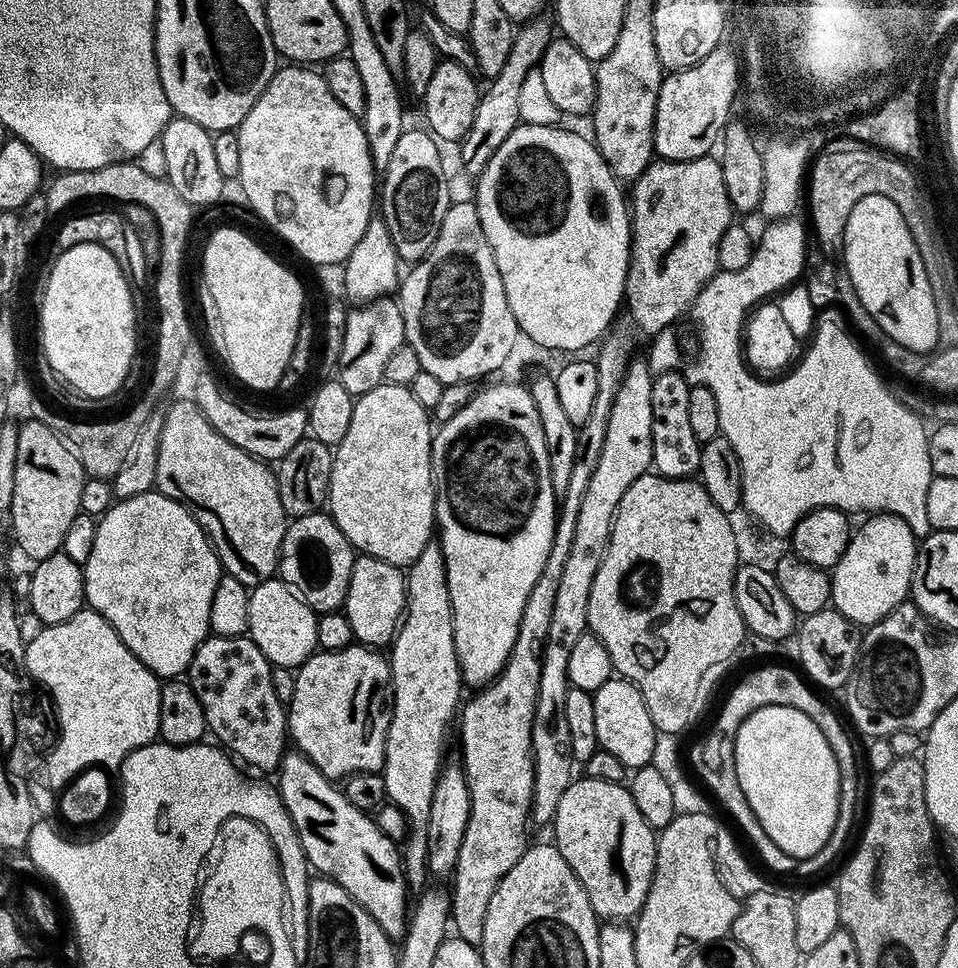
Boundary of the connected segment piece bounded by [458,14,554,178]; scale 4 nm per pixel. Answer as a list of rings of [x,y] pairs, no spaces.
[[[537,14],[532,19],[523,21],[516,28],[516,37],[510,46],[510,55],[507,56],[501,72],[487,81],[488,89],[480,92],[474,122],[458,144],[460,160],[472,178],[479,177],[481,170],[488,165],[490,158],[498,150],[498,146],[502,146],[502,142],[506,142],[506,138],[510,138],[510,134],[522,122],[518,110],[522,84],[527,75],[537,71],[546,46],[554,38],[554,24],[549,17],[548,20],[544,14]]]

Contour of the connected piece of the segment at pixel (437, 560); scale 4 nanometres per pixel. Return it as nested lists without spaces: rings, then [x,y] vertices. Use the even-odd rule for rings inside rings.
[[[430,542],[418,554],[414,563],[406,569],[408,585],[408,606],[404,609],[404,619],[396,629],[390,645],[390,663],[392,665],[392,717],[390,730],[386,738],[386,758],[382,775],[384,777],[384,795],[391,803],[398,806],[409,825],[416,830],[409,831],[402,844],[404,872],[409,885],[423,885],[429,875],[427,865],[427,834],[424,829],[430,818],[430,804],[434,797],[435,784],[438,782],[442,765],[445,763],[444,739],[448,736],[448,723],[453,723],[461,707],[460,663],[454,646],[454,626],[452,625],[452,603],[446,578],[446,562],[439,543]]]

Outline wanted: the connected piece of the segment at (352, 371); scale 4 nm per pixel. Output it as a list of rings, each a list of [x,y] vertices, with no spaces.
[[[395,299],[369,300],[353,307],[344,327],[342,350],[334,369],[335,379],[346,386],[354,398],[366,394],[366,390],[374,390],[374,386],[384,383],[384,371],[390,354],[405,343],[400,305]]]

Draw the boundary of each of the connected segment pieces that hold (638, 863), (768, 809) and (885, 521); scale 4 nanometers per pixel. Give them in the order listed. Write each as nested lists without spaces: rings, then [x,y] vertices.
[[[587,778],[573,779],[566,794],[562,794],[562,802],[558,802],[550,831],[556,835],[554,843],[562,858],[566,858],[566,866],[570,866],[578,882],[582,882],[590,898],[590,906],[601,921],[624,922],[639,913],[640,907],[646,902],[646,894],[650,890],[650,882],[656,869],[657,833],[648,825],[646,818],[642,818],[634,798],[624,784]]]
[[[766,706],[762,710],[754,710],[754,714],[750,714],[736,732],[736,773],[744,791],[744,803],[750,806],[764,835],[772,839],[772,845],[779,852],[798,861],[818,854],[818,850],[826,846],[840,809],[838,762],[822,730],[818,730],[802,710],[794,710],[790,706]]]
[[[872,514],[864,525],[857,527],[846,546],[846,554],[831,569],[831,607],[837,608],[857,626],[877,624],[899,604],[909,599],[916,561],[918,537],[901,516]]]

